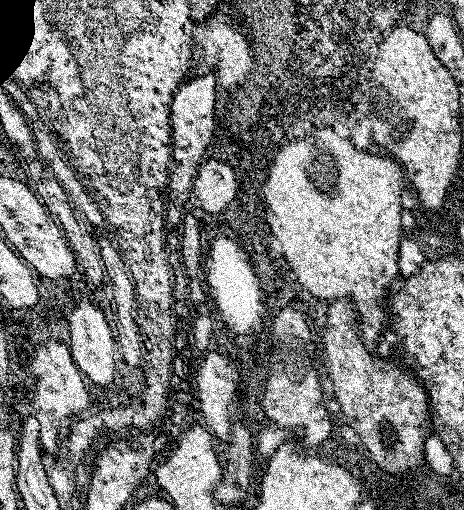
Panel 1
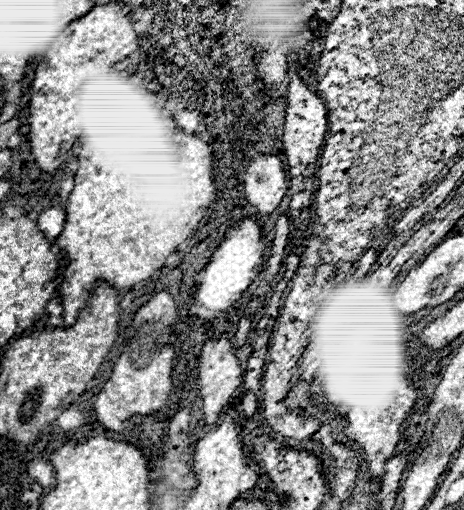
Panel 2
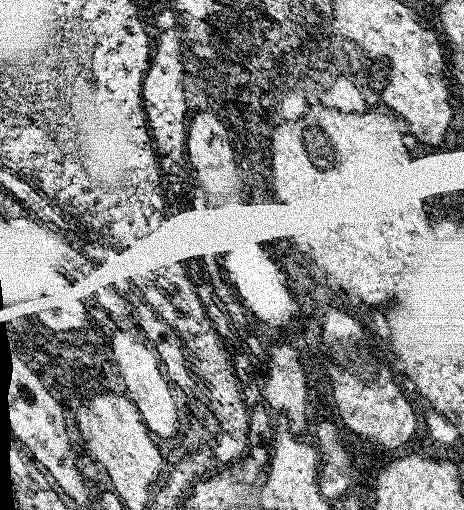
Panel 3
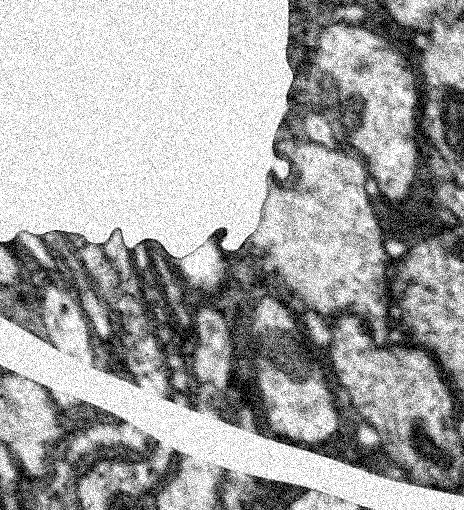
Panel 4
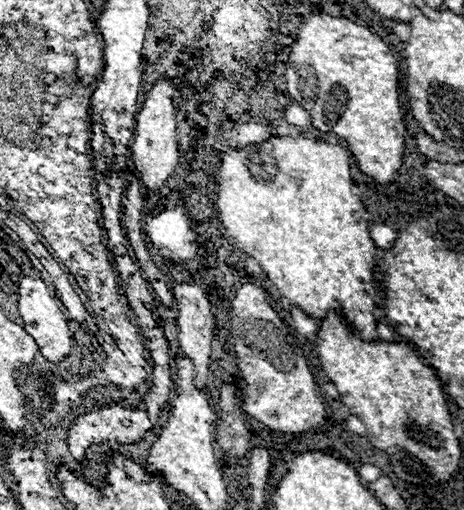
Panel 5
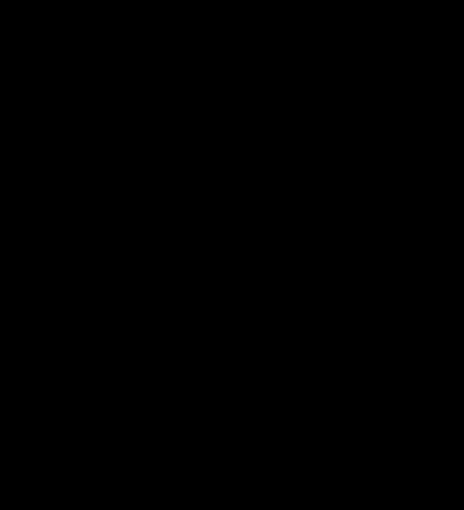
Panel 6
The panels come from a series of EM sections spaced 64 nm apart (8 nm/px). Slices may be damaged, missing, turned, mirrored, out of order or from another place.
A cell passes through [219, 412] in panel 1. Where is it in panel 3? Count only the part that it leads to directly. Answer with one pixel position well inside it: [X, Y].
[285, 390]

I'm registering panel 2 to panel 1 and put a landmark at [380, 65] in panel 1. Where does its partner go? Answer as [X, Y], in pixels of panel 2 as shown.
[134, 35]

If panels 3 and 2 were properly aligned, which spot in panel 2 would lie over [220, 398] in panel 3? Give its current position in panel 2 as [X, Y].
[288, 366]

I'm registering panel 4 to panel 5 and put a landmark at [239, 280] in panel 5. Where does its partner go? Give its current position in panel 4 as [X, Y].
[257, 294]

